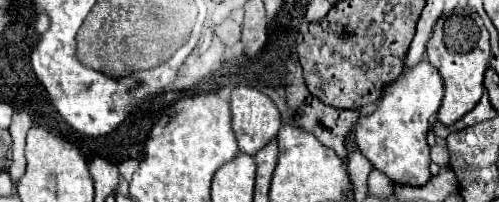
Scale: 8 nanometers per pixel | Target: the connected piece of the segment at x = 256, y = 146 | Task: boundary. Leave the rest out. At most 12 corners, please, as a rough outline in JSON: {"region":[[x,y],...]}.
{"region":[[253,87],[231,93],[239,151],[255,155],[281,127],[275,103]]}

